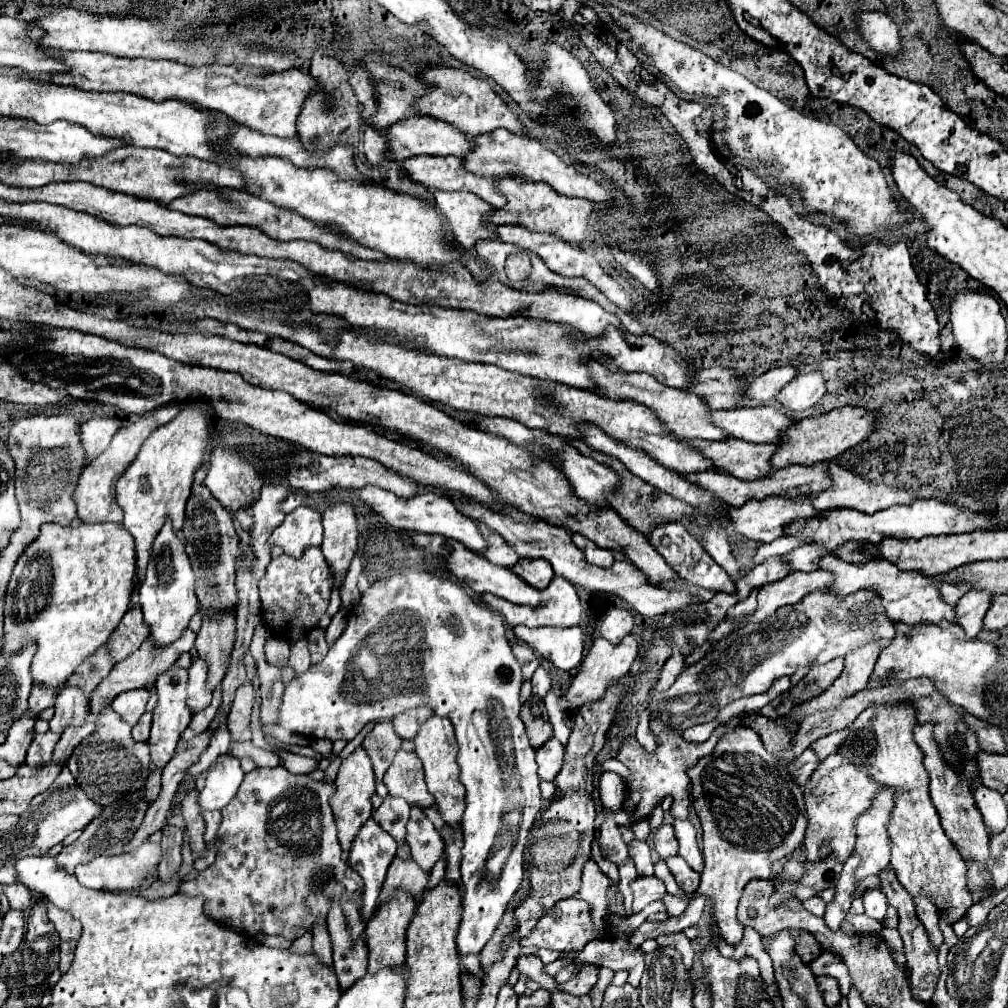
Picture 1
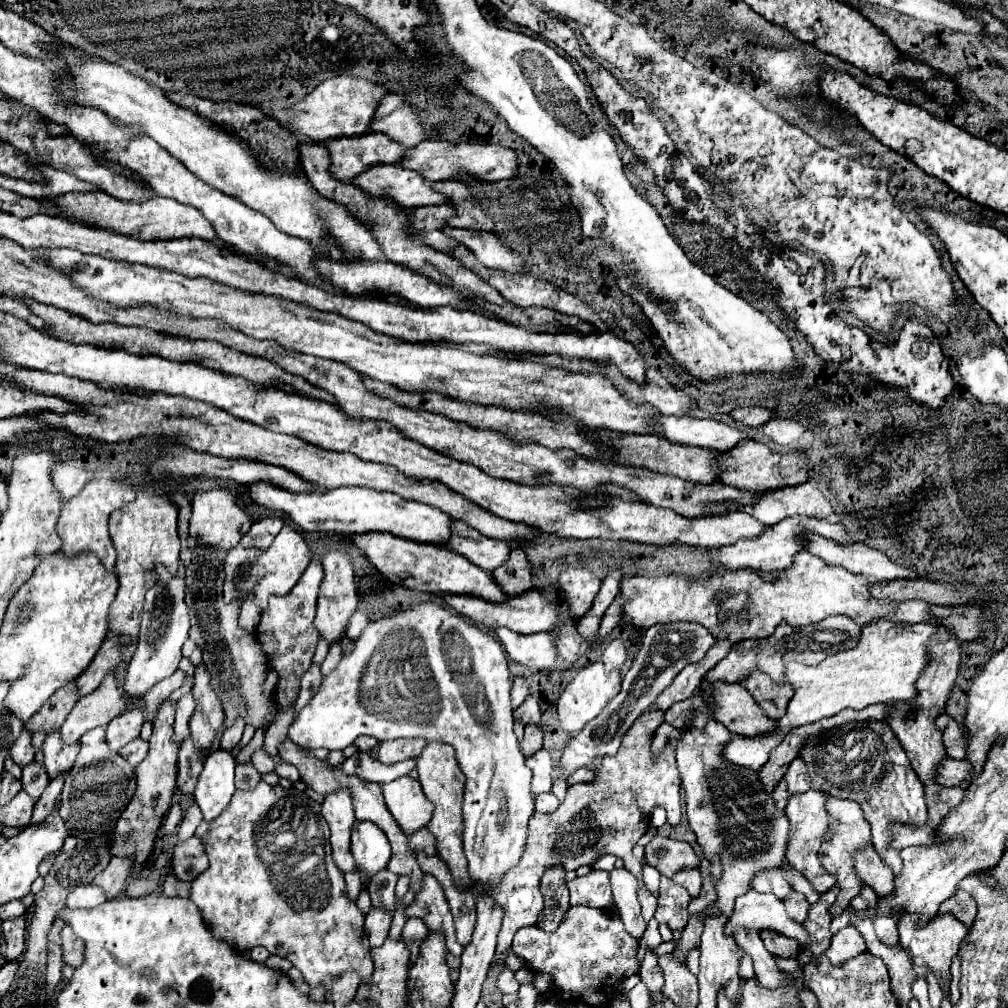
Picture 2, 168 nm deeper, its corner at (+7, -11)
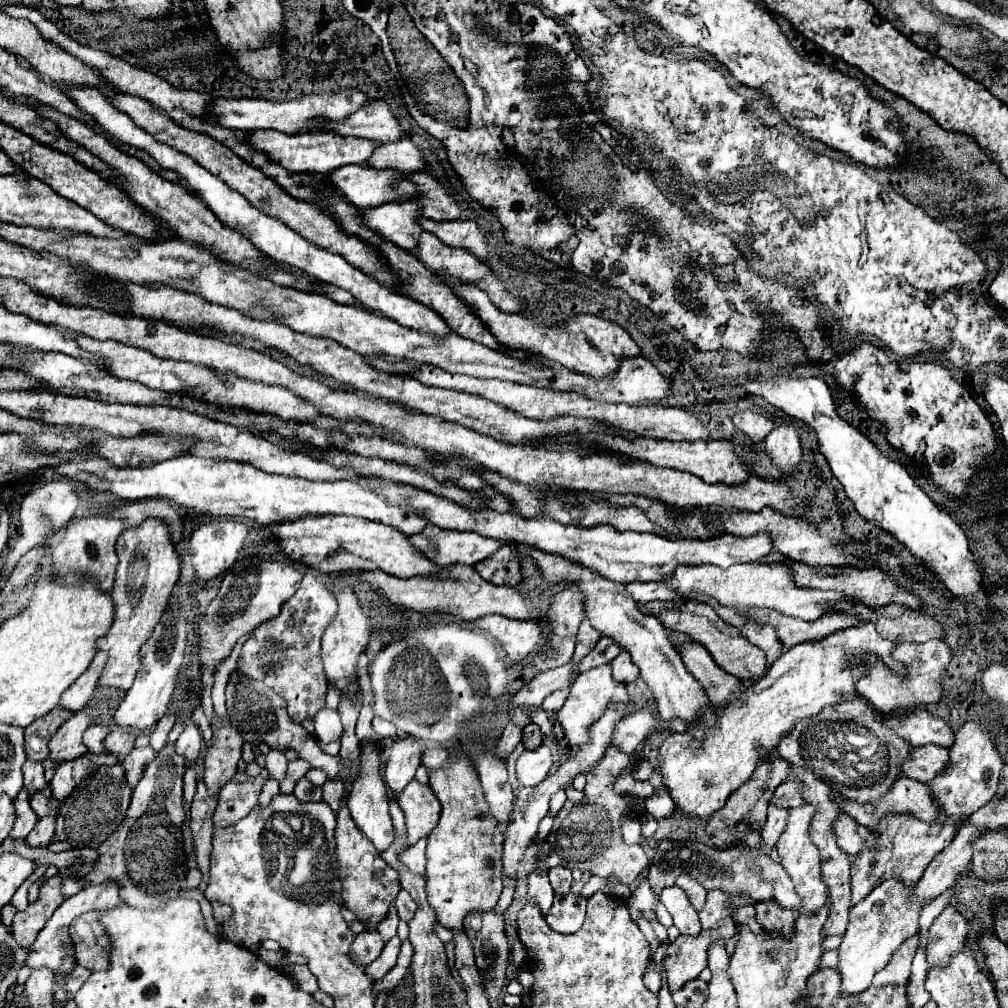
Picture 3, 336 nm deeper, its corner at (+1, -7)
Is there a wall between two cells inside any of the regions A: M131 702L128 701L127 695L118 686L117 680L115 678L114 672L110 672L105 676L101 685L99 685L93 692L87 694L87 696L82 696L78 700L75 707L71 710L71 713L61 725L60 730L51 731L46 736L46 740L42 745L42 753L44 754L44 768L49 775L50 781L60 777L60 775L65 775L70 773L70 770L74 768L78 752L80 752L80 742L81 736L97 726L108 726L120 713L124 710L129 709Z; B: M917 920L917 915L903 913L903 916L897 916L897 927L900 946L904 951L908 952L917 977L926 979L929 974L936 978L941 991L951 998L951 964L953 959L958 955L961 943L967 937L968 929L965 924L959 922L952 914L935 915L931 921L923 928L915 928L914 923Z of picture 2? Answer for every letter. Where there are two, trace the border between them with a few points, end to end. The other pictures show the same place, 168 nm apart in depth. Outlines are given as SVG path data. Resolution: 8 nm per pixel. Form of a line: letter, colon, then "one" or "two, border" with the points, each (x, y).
A: two, border (59, 730), (64, 744), (77, 744)
B: one

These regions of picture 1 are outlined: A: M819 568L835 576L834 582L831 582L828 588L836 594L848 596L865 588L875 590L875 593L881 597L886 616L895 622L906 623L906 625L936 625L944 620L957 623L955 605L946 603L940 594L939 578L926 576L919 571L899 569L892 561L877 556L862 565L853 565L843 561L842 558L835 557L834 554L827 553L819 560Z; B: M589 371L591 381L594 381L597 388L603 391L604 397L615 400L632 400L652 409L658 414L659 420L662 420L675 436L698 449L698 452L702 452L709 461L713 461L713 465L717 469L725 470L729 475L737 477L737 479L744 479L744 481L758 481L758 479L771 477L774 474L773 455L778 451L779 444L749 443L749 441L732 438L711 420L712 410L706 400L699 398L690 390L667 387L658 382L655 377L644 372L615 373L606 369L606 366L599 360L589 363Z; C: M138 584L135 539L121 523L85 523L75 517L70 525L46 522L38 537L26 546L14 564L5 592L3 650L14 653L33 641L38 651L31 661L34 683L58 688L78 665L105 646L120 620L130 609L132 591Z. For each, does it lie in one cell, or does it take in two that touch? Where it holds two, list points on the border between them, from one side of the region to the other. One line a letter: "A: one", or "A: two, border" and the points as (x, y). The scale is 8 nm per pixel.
A: one
B: two, border (732, 438), (723, 440), (693, 438), (688, 441), (685, 440)
C: one

